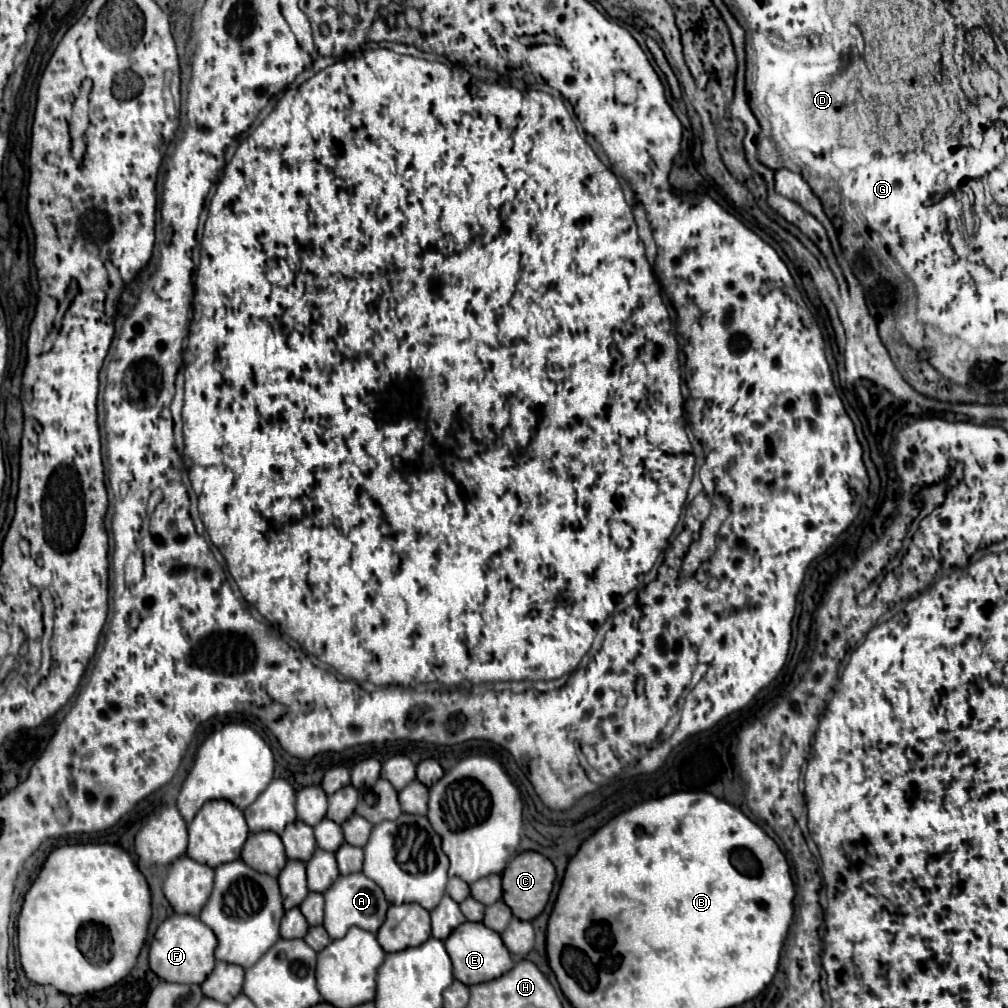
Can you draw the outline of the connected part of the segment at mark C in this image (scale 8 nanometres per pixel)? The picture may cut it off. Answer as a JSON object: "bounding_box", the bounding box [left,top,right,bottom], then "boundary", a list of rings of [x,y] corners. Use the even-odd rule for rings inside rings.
{"bounding_box":[502,852,556,920],"boundary":[[[522,852],[502,872],[502,890],[504,890],[502,900],[510,906],[510,910],[514,912],[516,918],[534,920],[544,910],[544,906],[550,898],[554,878],[556,878],[556,870],[546,856],[542,856],[538,852]]]}

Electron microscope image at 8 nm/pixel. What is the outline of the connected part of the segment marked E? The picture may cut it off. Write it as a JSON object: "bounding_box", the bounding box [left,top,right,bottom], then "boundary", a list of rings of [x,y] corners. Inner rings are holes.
{"bounding_box":[444,922,514,986],"boundary":[[[464,922],[464,924],[460,924],[460,928],[456,928],[456,932],[452,932],[452,936],[448,936],[448,940],[444,940],[444,944],[448,948],[448,954],[452,956],[454,978],[460,980],[466,986],[496,980],[514,966],[512,956],[510,956],[508,948],[504,946],[500,934],[486,928],[482,922]]]}

